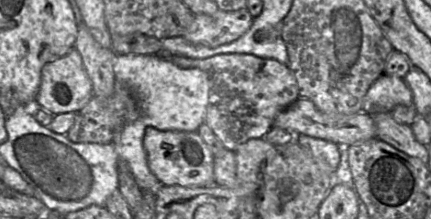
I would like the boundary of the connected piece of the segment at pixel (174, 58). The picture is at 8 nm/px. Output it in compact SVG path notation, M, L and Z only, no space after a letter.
M162 49L155 54L167 59L181 68L199 68L205 71L209 79L209 102L206 111L206 123L211 127L226 149L235 151L249 139L263 138L273 127L277 114L294 103L299 96L299 87L295 75L286 64L269 58L260 58L252 54L219 54L205 59L193 59L180 54L172 54Z

